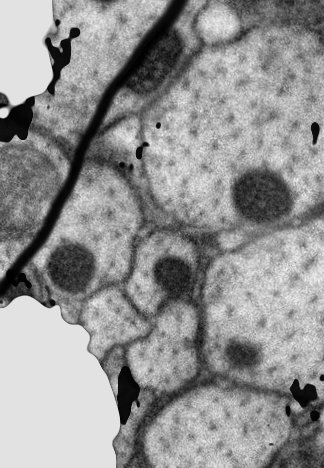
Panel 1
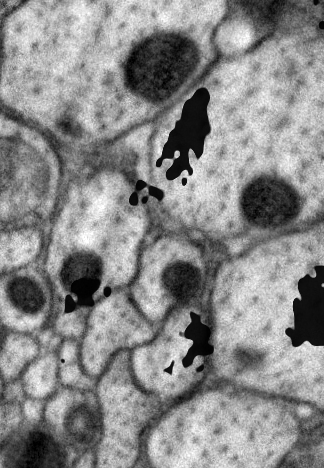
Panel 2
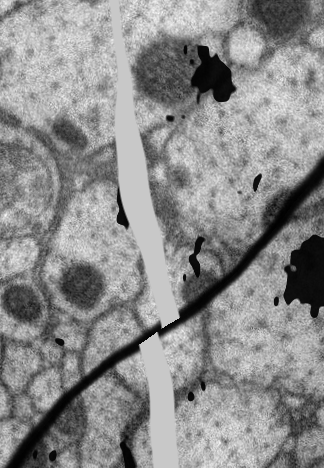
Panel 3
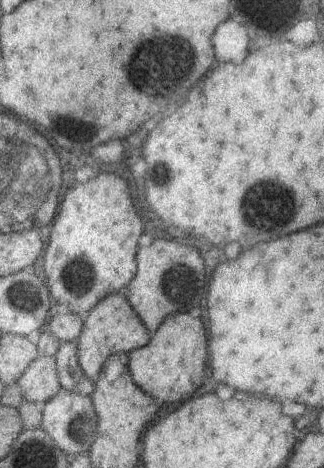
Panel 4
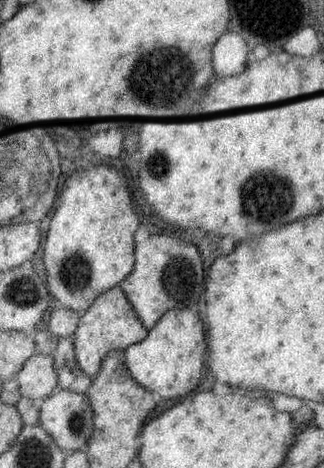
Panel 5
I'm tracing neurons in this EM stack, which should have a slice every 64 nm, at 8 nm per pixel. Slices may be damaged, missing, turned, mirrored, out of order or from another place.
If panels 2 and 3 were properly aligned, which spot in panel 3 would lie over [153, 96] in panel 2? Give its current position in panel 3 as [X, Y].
[166, 101]

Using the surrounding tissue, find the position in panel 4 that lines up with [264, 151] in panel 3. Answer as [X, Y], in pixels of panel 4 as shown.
[239, 142]

